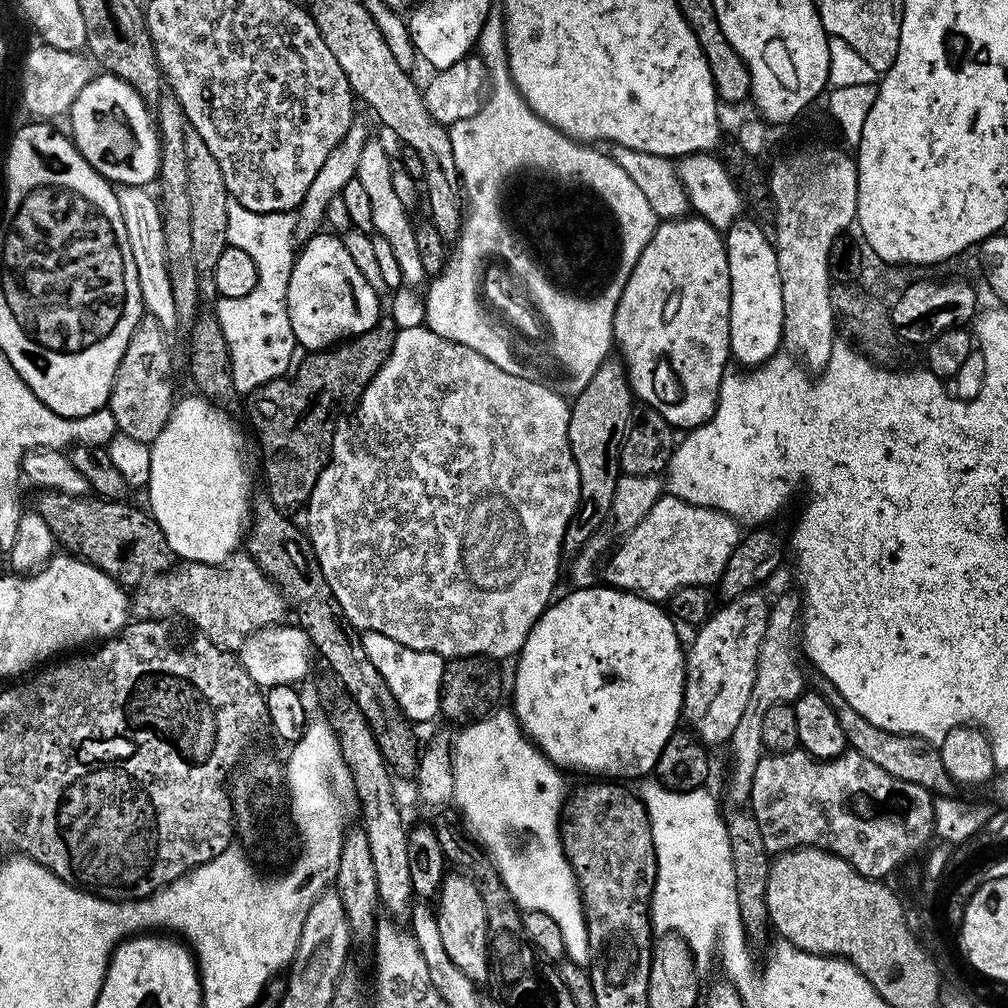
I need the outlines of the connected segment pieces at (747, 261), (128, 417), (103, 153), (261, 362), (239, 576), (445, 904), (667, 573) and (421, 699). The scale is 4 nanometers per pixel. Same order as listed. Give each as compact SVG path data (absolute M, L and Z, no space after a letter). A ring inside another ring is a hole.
M736 219L723 233L726 262L730 266L730 356L740 366L759 366L781 351L784 339L782 277L778 275L776 245L752 220Z
M143 315L140 324L134 330L130 342L126 346L126 354L122 354L122 362L116 371L116 381L112 387L112 393L106 407L114 414L119 435L138 438L138 442L151 445L156 435L163 430L170 418L174 407L174 395L172 396L172 356L168 353L168 340L166 330L157 320L150 315Z
M107 74L93 75L91 82L74 98L70 109L72 132L70 139L76 148L90 162L98 174L102 174L113 185L148 186L157 179L160 171L160 137L149 105L124 80Z
M233 199L228 201L228 212L228 243L250 254L258 270L258 282L246 298L217 299L214 315L229 350L230 374L236 391L247 394L266 382L281 379L292 368L291 358L298 352L288 313L296 212L255 212Z
M233 554L224 561L222 566L219 564L193 564L191 562L177 563L175 566L169 568L168 571L159 572L158 575L151 576L149 580L145 580L143 584L135 589L135 592L130 600L130 612L136 620L168 620L169 618L173 618L172 616L181 616L182 619L189 620L189 622L196 627L193 629L195 629L199 635L210 638L210 642L214 646L223 648L225 652L230 653L235 653L240 649L241 646L243 646L255 632L259 632L261 628L270 628L279 625L281 621L283 621L280 619L283 618L284 612L286 613L286 601L284 595L280 593L280 589L276 587L276 583L274 583L274 581L272 581L272 579L257 566L247 554Z
M449 871L440 884L440 894L435 914L438 922L439 936L443 948L451 961L471 980L480 982L490 972L488 963L488 927L486 926L486 906L475 880L463 871Z
M665 494L658 502L654 502L650 514L642 518L642 522L638 522L638 526L634 526L634 530L630 530L619 541L618 547L607 561L608 569L605 572L603 569L603 579L605 576L608 579L605 581L613 588L621 588L623 592L635 592L638 596L657 602L667 601L680 587L695 584L715 585L724 572L726 562L730 562L730 554L742 539L740 528L737 521L716 508L687 504L685 500Z
M365 632L362 639L370 662L374 662L374 667L386 682L386 686L390 686L390 694L394 694L396 706L405 720L413 725L424 724L427 720L441 715L440 687L445 657L433 652L410 650L410 646L402 646L402 642L394 642L394 638L386 638L386 634L377 632Z

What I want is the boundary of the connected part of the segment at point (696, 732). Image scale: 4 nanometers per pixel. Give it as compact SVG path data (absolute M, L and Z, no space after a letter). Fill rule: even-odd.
M760 590L742 594L721 603L708 620L695 629L692 645L687 645L684 661L683 719L692 736L701 745L727 745L746 711L750 690L754 690L754 674L758 666L758 650L766 634L769 601Z

